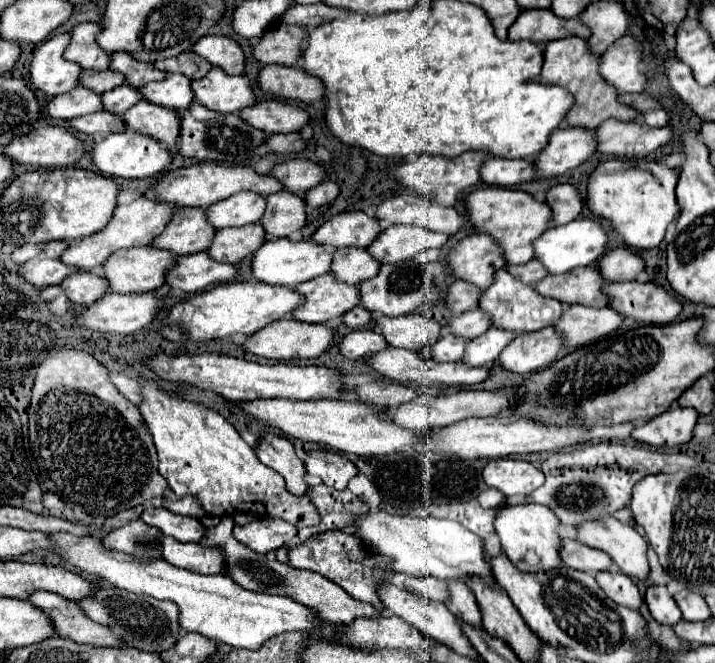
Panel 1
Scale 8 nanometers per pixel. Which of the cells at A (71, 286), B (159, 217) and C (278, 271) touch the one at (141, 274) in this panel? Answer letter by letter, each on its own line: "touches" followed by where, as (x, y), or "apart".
A: touches (104, 281)
B: touches (122, 248)
C: apart

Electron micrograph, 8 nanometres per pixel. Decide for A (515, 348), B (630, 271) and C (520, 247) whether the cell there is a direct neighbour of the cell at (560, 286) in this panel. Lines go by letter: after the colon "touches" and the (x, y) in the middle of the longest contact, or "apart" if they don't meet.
A: apart
B: touches (598, 272)
C: apart

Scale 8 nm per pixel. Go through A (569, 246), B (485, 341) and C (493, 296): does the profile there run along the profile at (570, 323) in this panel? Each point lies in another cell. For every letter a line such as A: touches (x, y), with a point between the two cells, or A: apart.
A: apart
B: apart
C: touches (559, 316)

